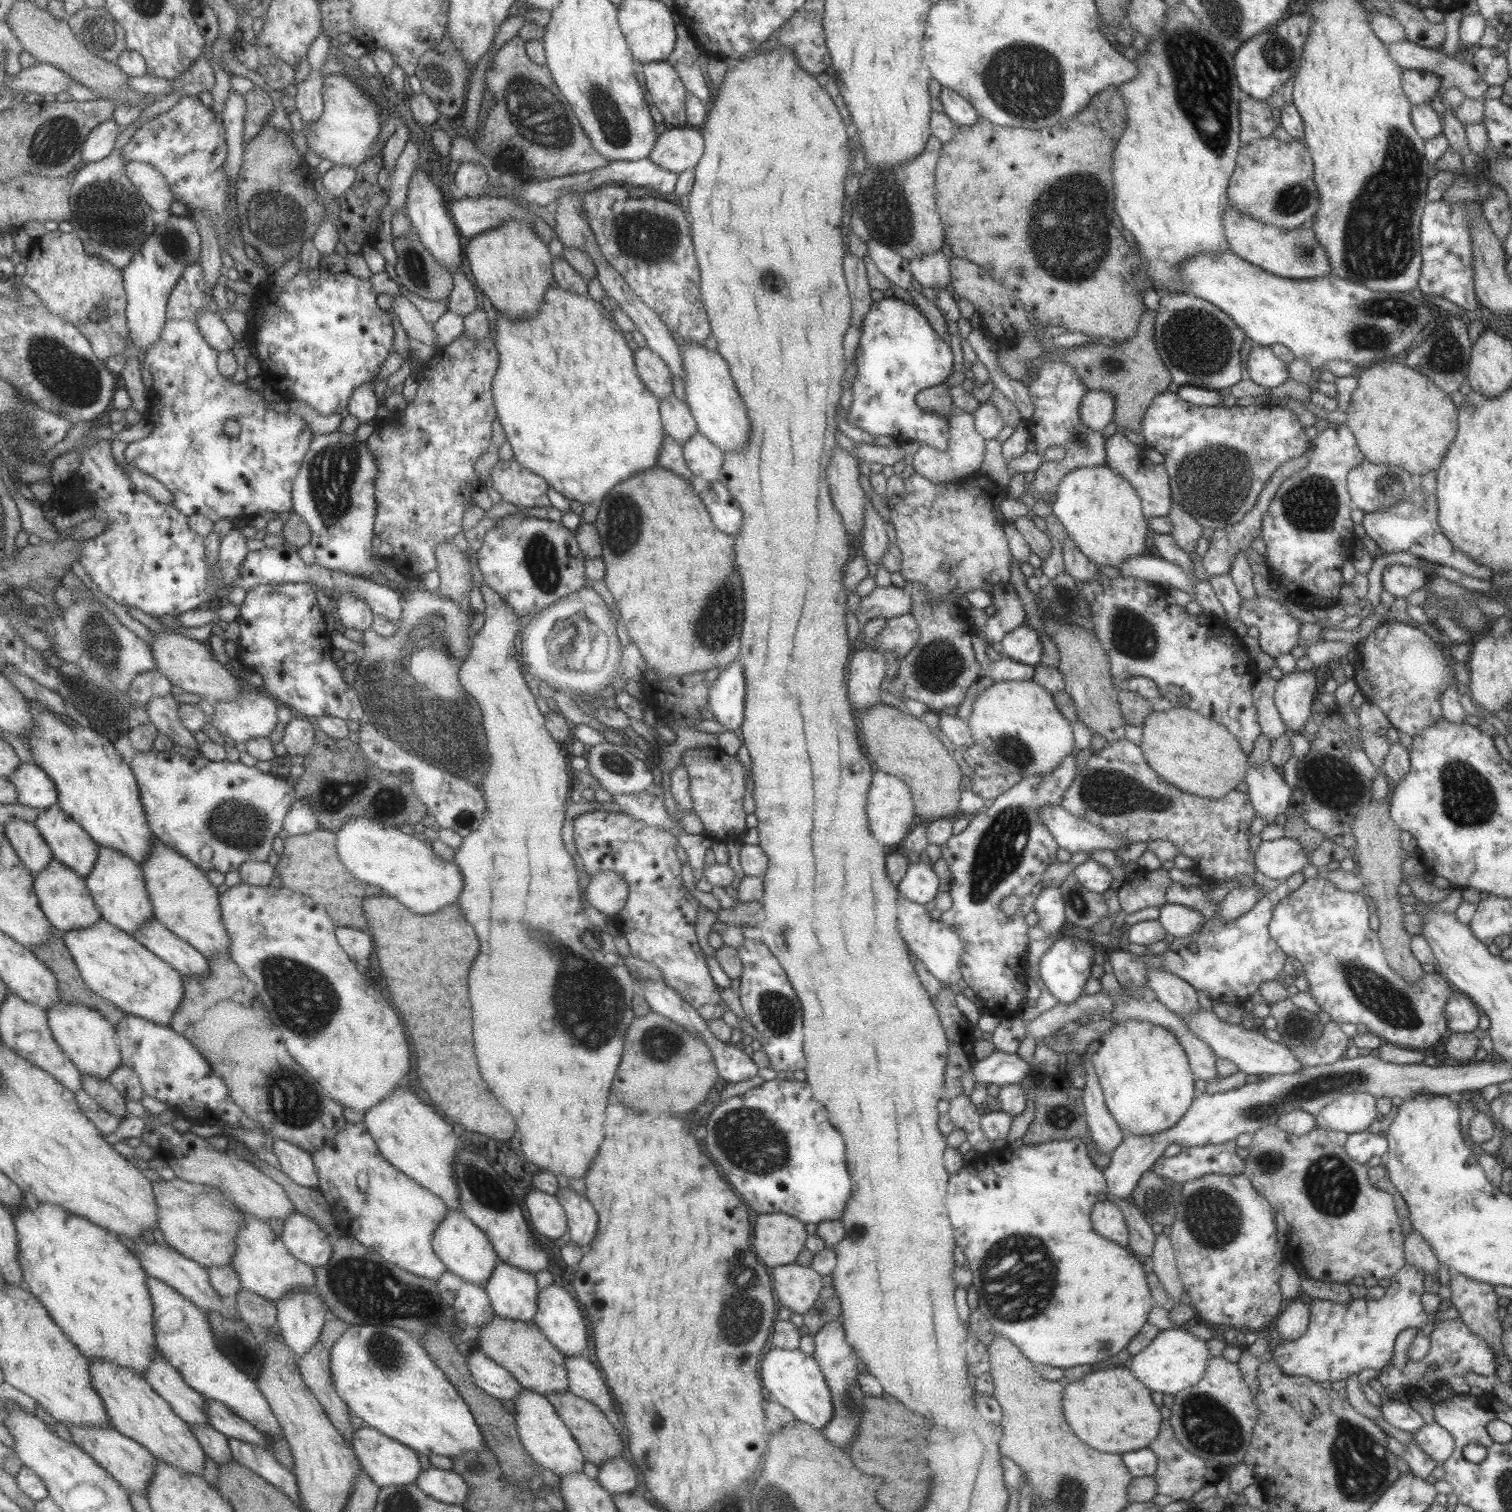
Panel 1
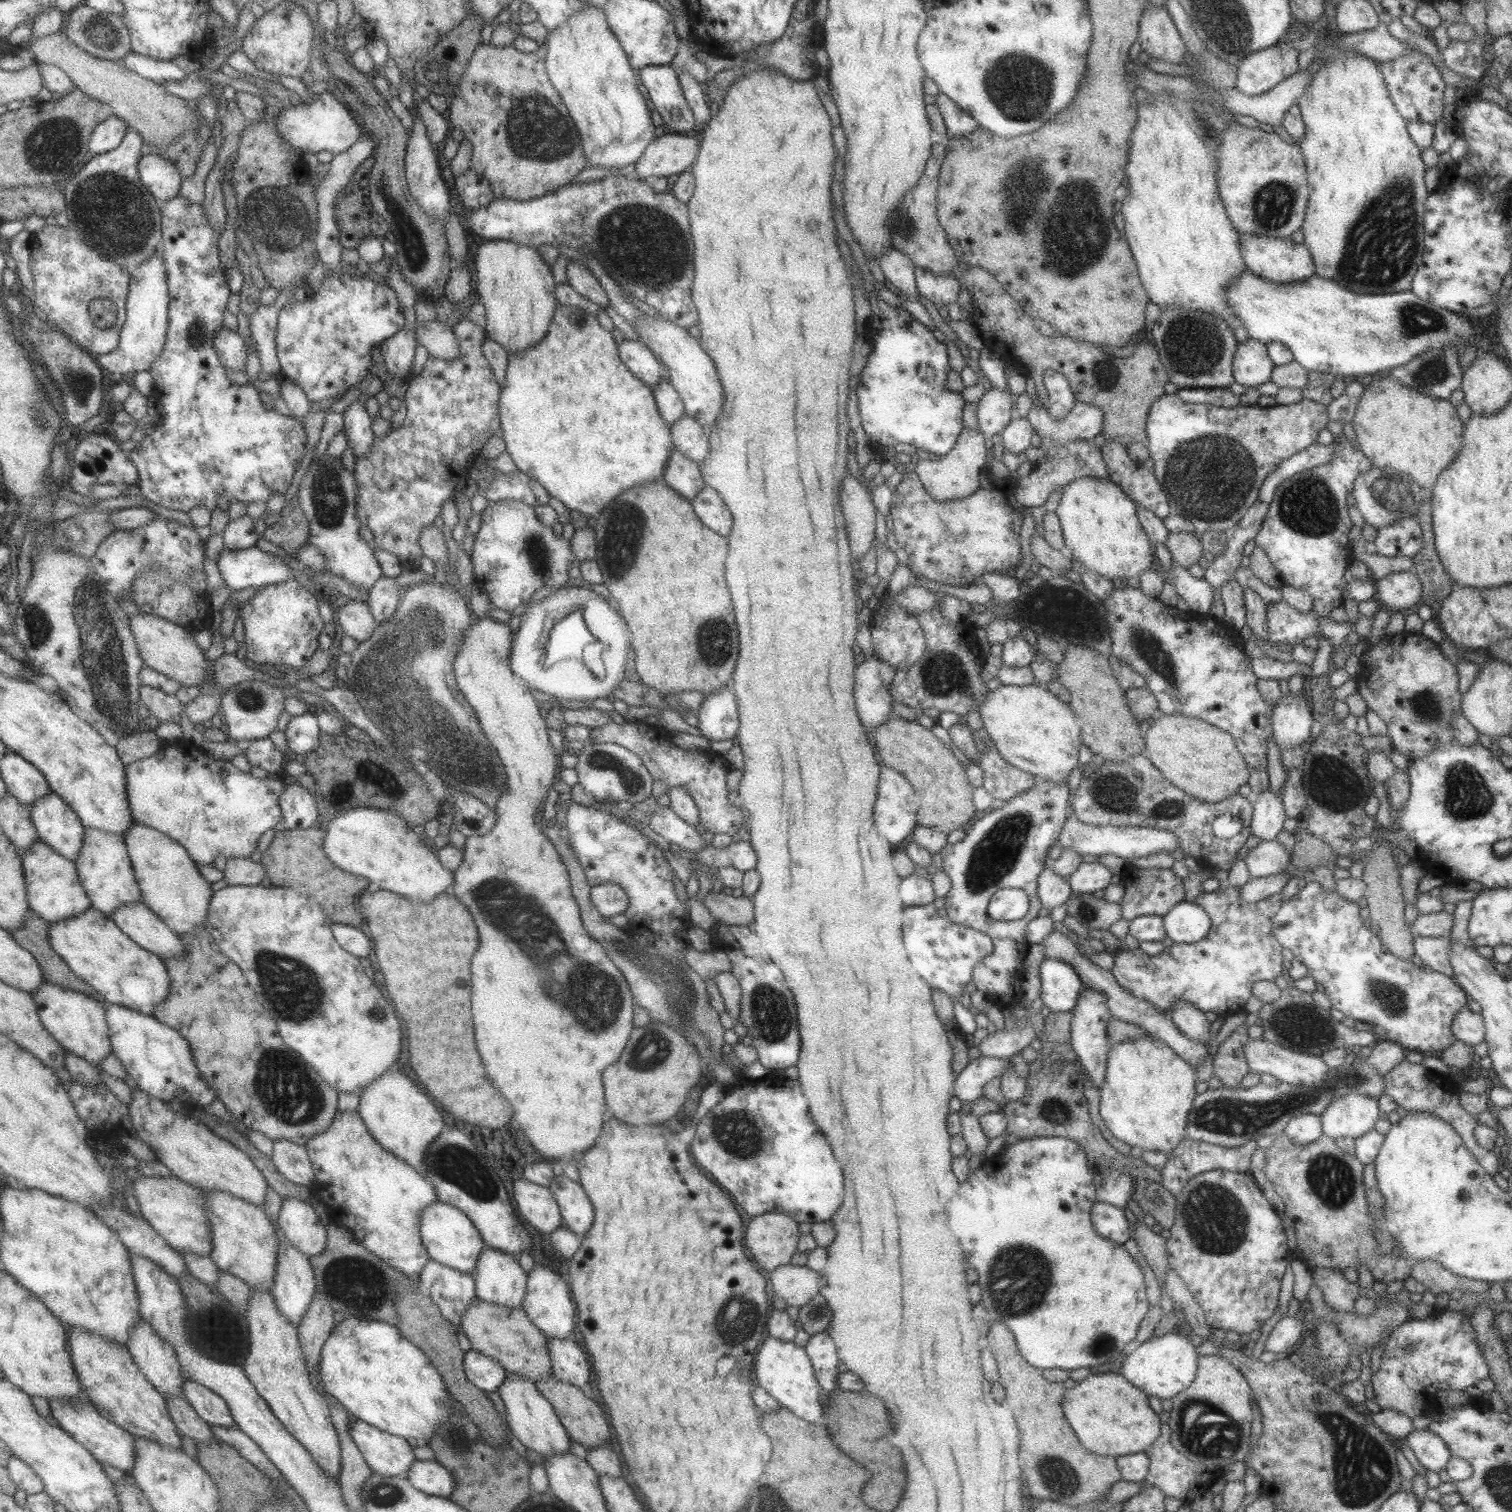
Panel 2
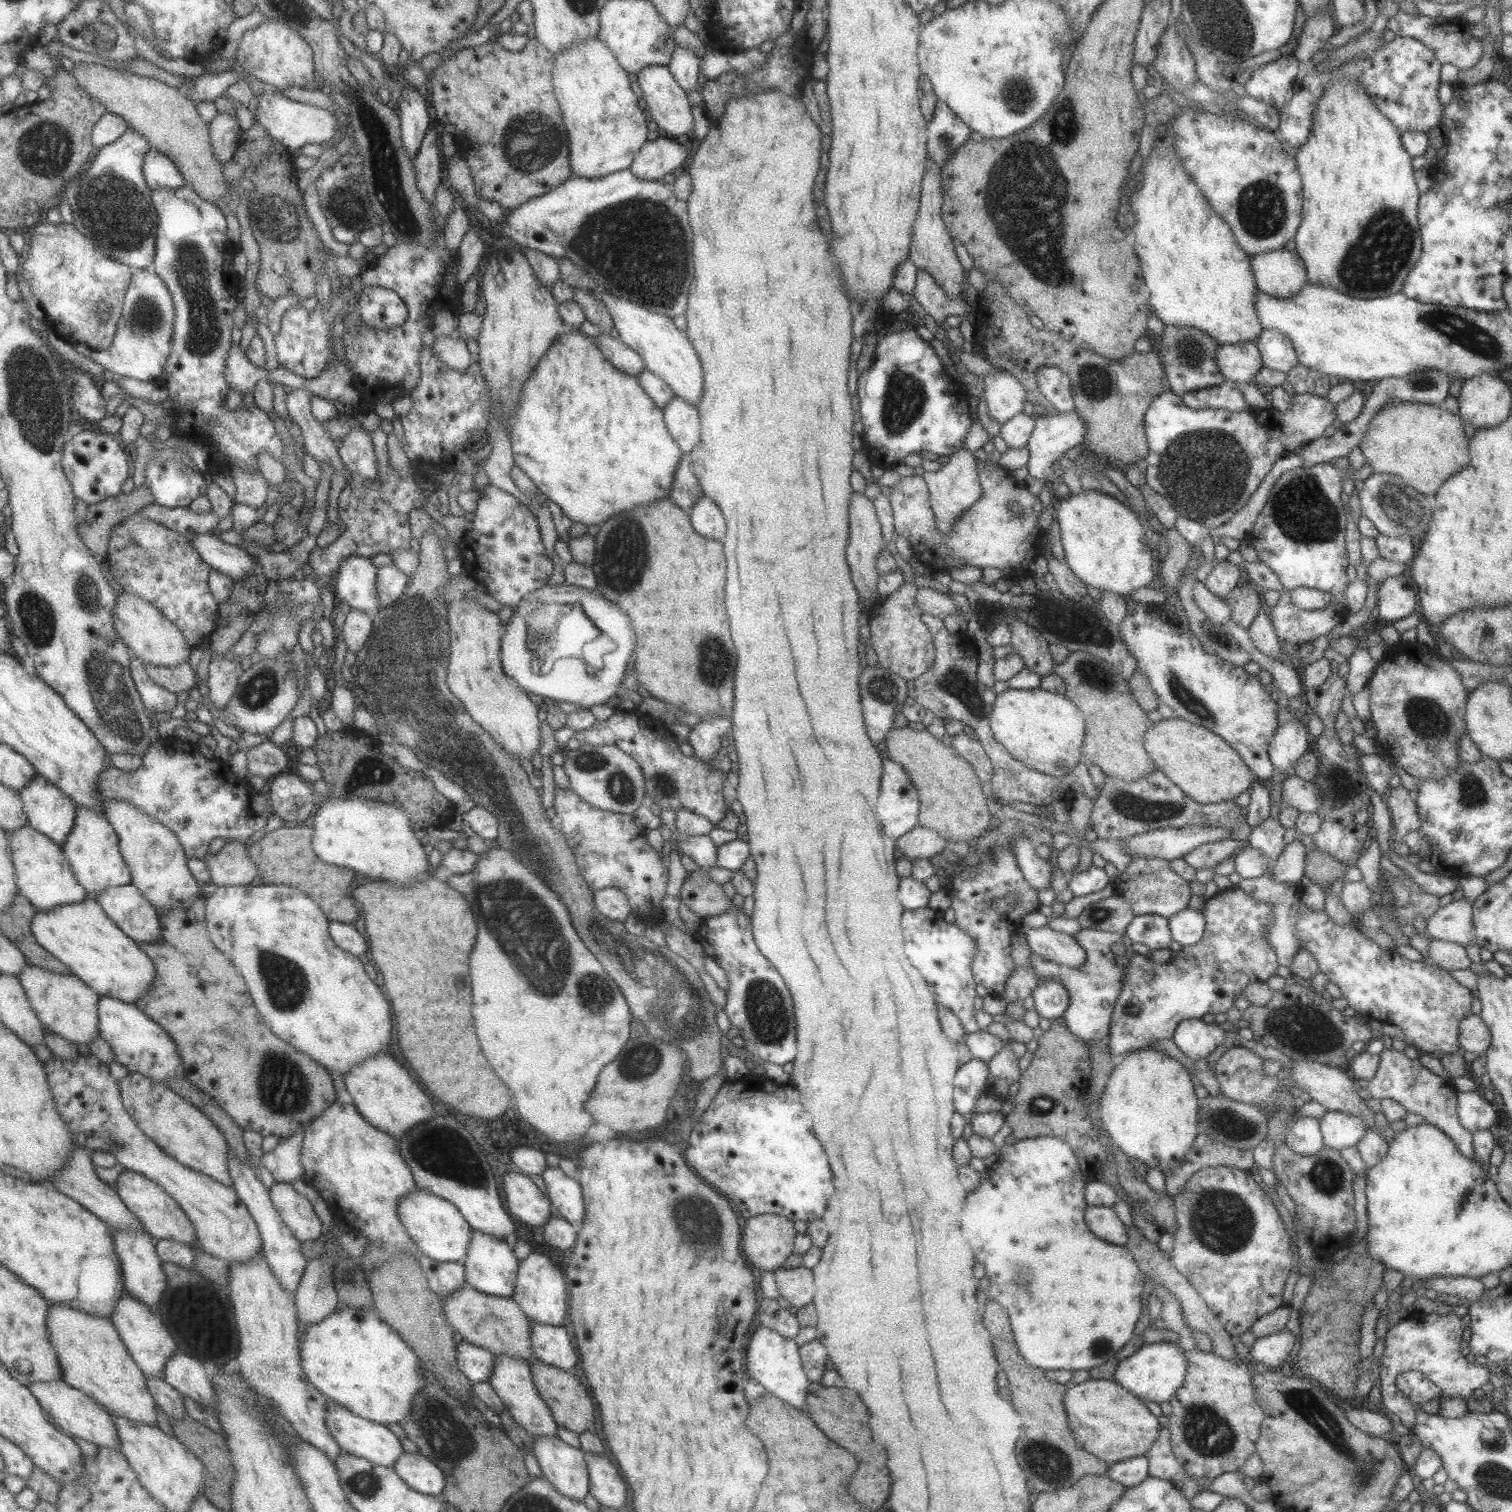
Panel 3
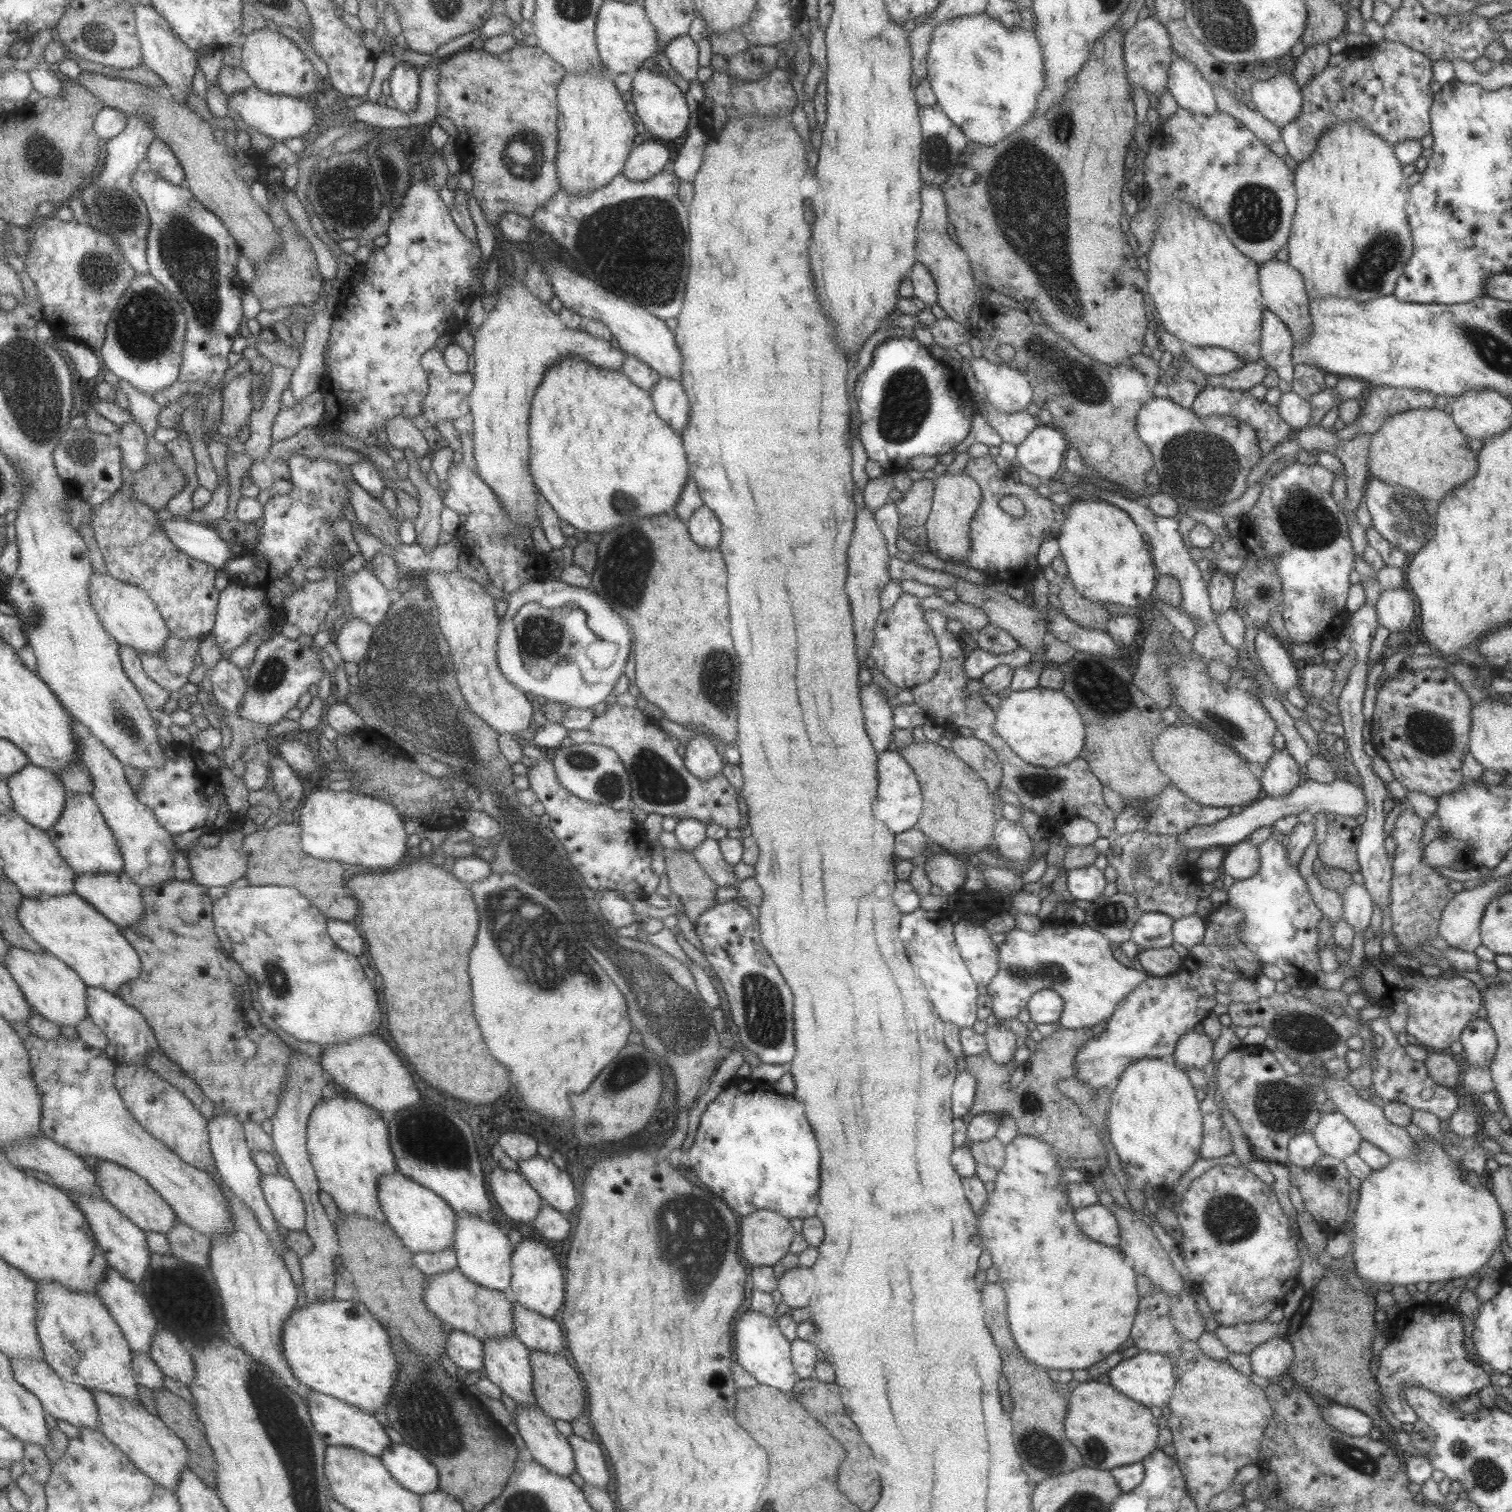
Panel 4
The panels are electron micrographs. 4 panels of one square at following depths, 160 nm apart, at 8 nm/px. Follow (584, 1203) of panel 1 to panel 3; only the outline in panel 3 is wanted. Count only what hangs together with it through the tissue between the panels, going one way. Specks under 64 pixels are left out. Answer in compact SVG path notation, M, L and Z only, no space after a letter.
M546 1166L540 1176L554 1213L572 1224L582 1222L583 1195L576 1178L567 1177L559 1168L552 1166Z

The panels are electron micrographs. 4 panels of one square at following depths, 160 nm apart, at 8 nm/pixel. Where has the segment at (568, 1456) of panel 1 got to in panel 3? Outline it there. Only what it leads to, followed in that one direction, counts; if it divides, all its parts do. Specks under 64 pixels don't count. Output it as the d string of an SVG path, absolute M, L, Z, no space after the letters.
M495 1355L495 1362L489 1378L488 1384L493 1388L500 1399L504 1408L513 1418L515 1424L523 1427L524 1430L533 1437L557 1437L557 1424L547 1409L545 1402L536 1391L534 1382L530 1374L530 1366L525 1360L517 1360L511 1356Z

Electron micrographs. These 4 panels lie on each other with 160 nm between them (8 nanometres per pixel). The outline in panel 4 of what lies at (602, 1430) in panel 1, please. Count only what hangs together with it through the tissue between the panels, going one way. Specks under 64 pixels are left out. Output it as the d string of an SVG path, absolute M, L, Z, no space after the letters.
M529 1352L530 1370L532 1371L532 1388L536 1398L536 1405L541 1408L543 1414L550 1416L553 1420L570 1420L576 1419L583 1415L583 1386L581 1385L580 1376L567 1363L563 1354L551 1355L547 1352Z

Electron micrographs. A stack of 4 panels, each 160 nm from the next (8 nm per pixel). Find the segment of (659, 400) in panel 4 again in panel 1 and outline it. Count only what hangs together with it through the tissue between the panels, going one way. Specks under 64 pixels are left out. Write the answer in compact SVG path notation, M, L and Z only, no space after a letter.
M695 431L681 449L685 465L695 477L705 482L719 480L717 475L723 454L708 438Z

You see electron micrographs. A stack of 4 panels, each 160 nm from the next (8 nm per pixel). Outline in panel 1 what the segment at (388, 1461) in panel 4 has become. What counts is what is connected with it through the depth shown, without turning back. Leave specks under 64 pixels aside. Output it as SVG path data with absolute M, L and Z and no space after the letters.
M430 1465L427 1469L420 1468L419 1476L414 1484L419 1491L445 1504L460 1505L467 1496L467 1483L451 1470L442 1470Z

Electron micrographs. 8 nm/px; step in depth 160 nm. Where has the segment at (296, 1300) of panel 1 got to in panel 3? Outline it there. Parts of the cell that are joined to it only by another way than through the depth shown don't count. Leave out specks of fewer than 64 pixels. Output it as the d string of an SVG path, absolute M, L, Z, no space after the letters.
M232 1152L227 1154L229 1159L229 1173L233 1183L231 1188L237 1192L243 1204L250 1211L251 1218L255 1221L258 1233L261 1239L261 1253L265 1257L271 1272L281 1283L281 1286L288 1290L292 1296L296 1291L301 1273L305 1268L307 1259L301 1254L300 1242L293 1236L293 1233L285 1226L285 1223L279 1218L275 1207L270 1201L268 1190L257 1178L254 1170L247 1163L244 1163Z

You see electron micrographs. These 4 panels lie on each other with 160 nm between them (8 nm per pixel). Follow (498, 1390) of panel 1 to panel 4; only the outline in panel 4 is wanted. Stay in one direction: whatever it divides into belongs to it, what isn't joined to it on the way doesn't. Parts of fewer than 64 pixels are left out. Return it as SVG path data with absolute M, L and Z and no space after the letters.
M452 1328L446 1338L445 1355L457 1368L477 1372L484 1367L483 1344L476 1336Z

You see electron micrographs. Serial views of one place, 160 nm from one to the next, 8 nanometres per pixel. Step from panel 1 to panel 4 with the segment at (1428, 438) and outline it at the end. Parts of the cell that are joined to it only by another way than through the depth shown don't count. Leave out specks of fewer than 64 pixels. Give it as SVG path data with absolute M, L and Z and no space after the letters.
M1434 408L1396 413L1385 420L1369 440L1367 460L1369 477L1378 478L1385 484L1398 484L1408 488L1435 504L1441 502L1450 490L1475 476L1478 468L1475 454L1469 449L1465 435L1455 426L1449 414Z

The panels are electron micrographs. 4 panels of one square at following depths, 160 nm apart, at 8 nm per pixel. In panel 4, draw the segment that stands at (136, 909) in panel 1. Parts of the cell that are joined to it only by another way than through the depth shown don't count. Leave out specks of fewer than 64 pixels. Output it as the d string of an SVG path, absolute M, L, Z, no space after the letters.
M69 793L62 818L55 823L50 834L62 855L66 857L67 863L71 865L77 875L89 876L109 874L109 872L121 874L126 870L126 861L118 839L110 825L107 824L98 801L91 793Z

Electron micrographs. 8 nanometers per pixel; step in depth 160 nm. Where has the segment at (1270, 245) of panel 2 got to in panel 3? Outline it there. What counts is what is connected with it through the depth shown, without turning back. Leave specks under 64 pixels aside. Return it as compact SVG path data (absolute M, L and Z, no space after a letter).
M1277 248L1269 252L1250 255L1251 270L1258 292L1274 296L1275 298L1290 298L1295 296L1306 283L1306 272L1303 261L1293 251Z

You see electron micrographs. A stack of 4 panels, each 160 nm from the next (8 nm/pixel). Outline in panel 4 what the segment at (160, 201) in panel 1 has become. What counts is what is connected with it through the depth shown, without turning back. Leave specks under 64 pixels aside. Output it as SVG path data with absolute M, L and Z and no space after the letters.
M157 137L150 146L146 165L158 172L165 180L171 181L171 184L188 189L186 172L181 161L171 145L163 139Z

